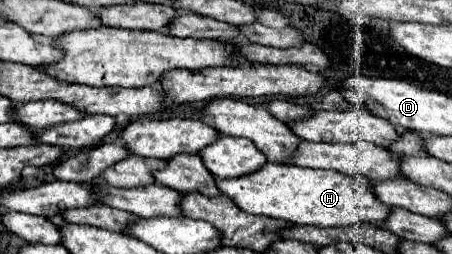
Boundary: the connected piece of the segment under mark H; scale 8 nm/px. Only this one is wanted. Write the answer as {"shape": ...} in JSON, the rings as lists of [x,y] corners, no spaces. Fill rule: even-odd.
{"shape":[[[268,161],[254,175],[246,175],[240,179],[218,179],[218,187],[224,195],[234,199],[234,203],[244,211],[284,219],[294,225],[342,227],[366,221],[380,223],[386,221],[390,215],[390,207],[374,195],[370,179],[344,175],[340,171],[306,169],[298,165]]]}

